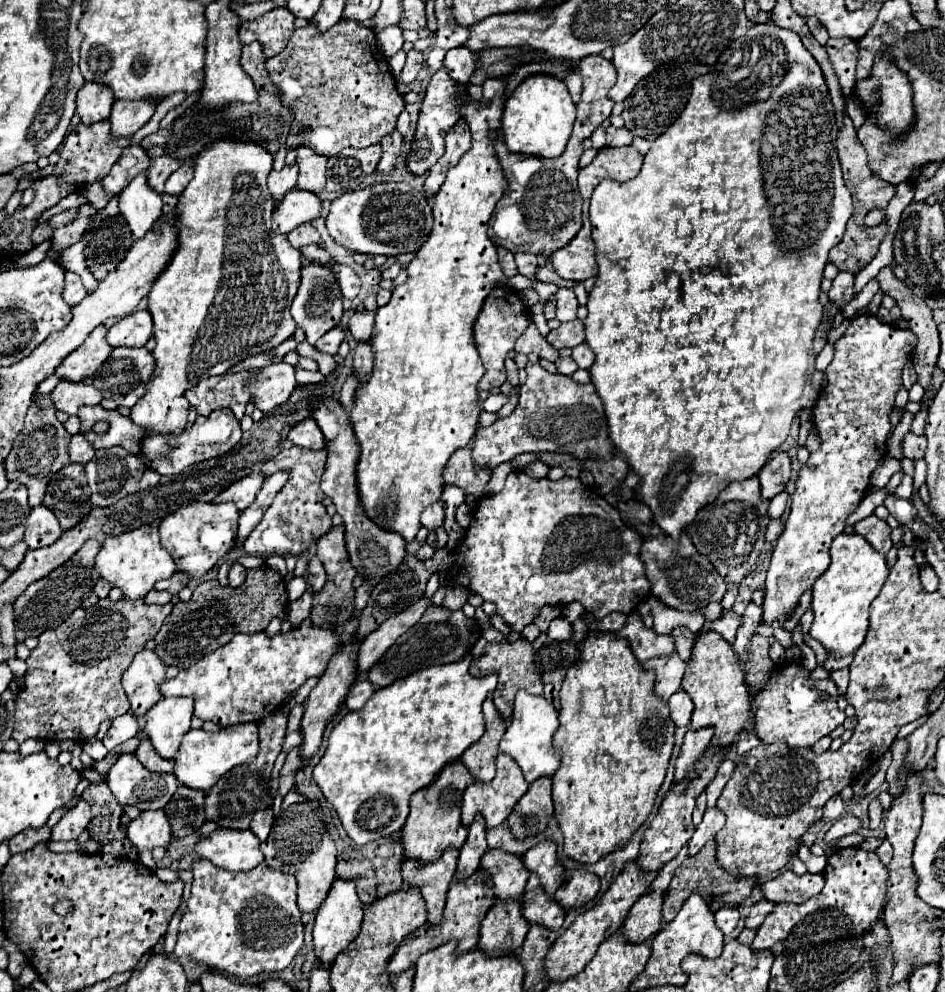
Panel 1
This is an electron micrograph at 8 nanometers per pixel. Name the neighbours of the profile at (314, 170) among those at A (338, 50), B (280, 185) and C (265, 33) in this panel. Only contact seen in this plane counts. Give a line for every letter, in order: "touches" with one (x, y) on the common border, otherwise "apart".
A: touches (313, 149)
B: touches (297, 175)
C: apart

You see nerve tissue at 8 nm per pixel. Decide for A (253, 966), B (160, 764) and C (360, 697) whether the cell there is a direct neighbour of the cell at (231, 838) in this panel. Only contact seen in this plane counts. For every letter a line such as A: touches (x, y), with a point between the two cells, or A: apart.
A: touches (228, 869)
B: apart
C: apart

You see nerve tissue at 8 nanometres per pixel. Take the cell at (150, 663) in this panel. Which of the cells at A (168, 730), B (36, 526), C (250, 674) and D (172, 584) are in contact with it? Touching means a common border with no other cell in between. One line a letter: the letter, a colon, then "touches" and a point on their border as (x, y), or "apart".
A: touches (152, 706)
B: apart
C: touches (159, 689)
D: apart

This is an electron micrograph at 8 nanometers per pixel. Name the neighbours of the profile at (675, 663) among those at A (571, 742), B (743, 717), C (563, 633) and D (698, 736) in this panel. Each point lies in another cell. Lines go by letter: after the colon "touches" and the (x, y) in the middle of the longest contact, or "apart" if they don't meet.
A: touches (654, 682)
B: touches (683, 675)
C: apart
D: apart

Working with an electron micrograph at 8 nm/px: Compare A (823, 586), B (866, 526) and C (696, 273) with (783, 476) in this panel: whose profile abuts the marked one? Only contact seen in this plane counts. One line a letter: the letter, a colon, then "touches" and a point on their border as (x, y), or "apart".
A: apart
B: apart
C: touches (767, 461)

